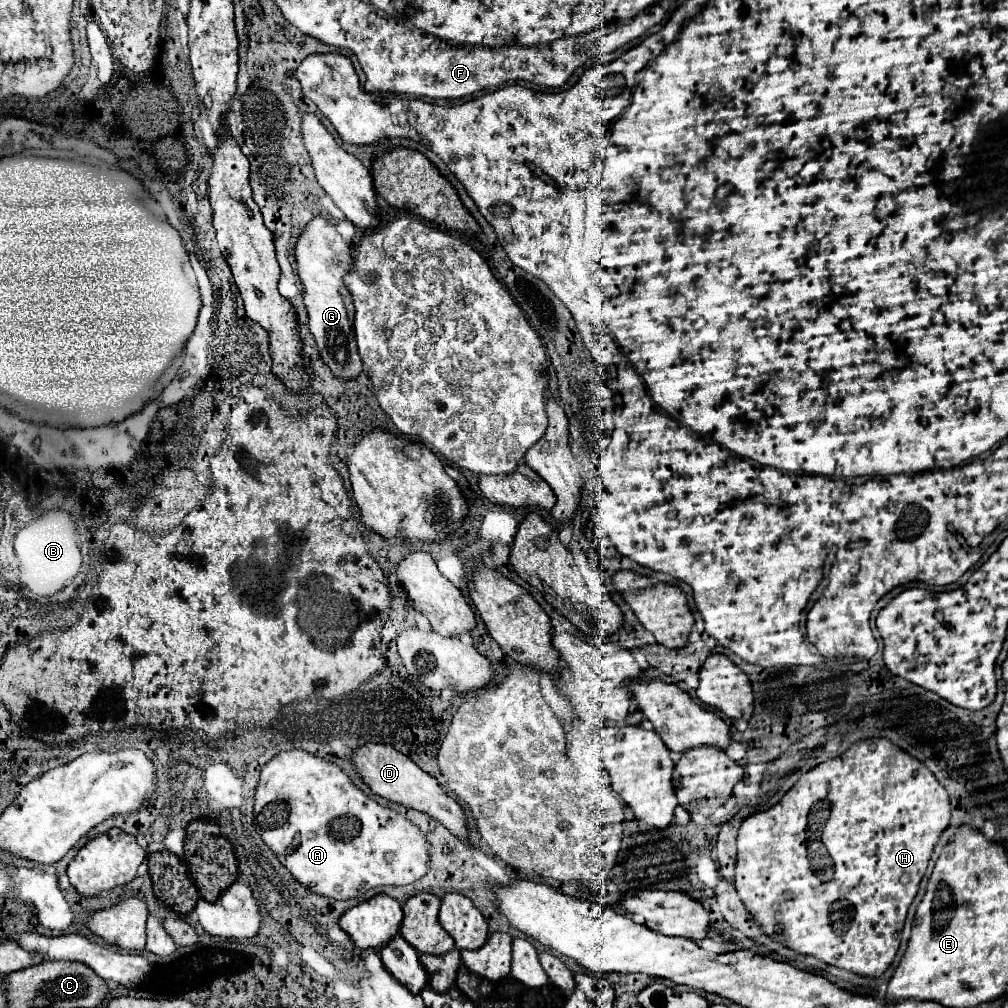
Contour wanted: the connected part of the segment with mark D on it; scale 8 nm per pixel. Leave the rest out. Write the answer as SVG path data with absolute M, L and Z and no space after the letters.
M366 744L366 746L362 746L362 748L358 748L354 752L352 762L356 764L356 770L360 772L364 782L372 788L372 792L376 792L378 796L382 796L386 800L404 804L408 808L416 808L420 812L426 812L428 816L440 820L452 834L456 834L458 838L464 838L466 842L470 842L466 814L464 814L462 806L458 804L458 800L454 796L450 796L438 784L438 780L434 776L430 776L422 768L418 768L408 756L404 756L402 752L394 750L392 746Z

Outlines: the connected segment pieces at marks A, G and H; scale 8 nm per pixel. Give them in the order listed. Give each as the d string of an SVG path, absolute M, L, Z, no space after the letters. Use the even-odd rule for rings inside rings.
M306 750L276 754L260 774L256 786L256 828L262 840L274 850L292 876L316 894L346 900L374 886L404 886L420 880L428 872L428 838L402 814L380 806L344 776L336 762L316 758Z
M314 214L314 218L302 228L294 256L298 266L298 278L304 286L302 298L308 310L308 326L310 332L314 334L320 356L330 366L334 376L356 378L362 372L362 360L358 356L354 330L350 330L354 318L354 306L350 302L348 290L340 282L352 264L348 242L338 234L336 226L326 216Z
M866 738L852 744L842 756L804 772L778 804L762 812L752 812L742 820L736 838L738 860L734 884L746 910L774 940L854 974L880 976L898 952L906 912L918 892L932 848L940 832L948 826L948 820L948 792L924 762L890 740ZM820 806L828 808L820 840L834 862L832 878L830 870L814 870L808 856L806 828L814 822L812 814Z

